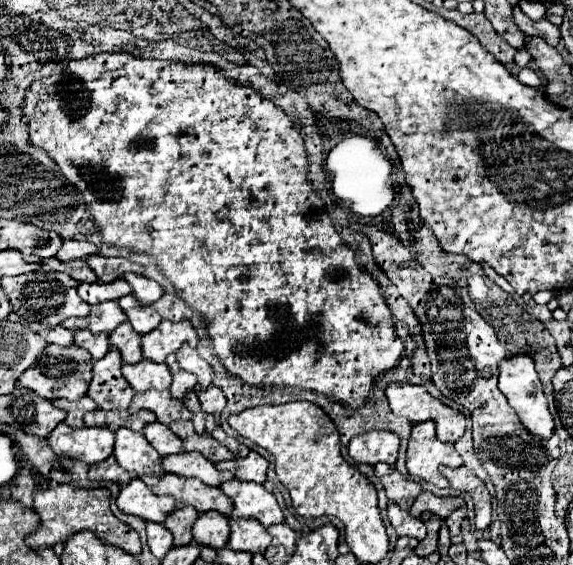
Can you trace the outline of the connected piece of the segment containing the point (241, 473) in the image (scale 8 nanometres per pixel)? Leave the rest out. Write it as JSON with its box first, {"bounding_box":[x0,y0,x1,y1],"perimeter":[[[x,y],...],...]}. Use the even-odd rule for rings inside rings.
{"bounding_box":[217,451,269,483],"perimeter":[[[251,451],[245,459],[233,459],[233,461],[217,463],[217,469],[233,471],[239,481],[253,481],[253,483],[265,483],[267,481],[267,467],[269,467],[269,463],[255,451]]]}

